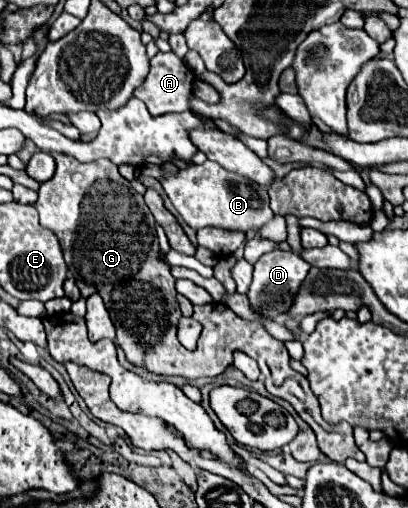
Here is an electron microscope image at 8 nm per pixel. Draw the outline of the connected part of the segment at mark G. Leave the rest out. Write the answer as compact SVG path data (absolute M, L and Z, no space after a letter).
M49 154L55 158L57 170L47 184L41 184L37 208L41 226L51 228L57 234L71 274L95 286L105 304L145 304L145 310L141 312L109 310L115 320L119 346L131 364L147 368L153 374L195 380L201 376L219 376L233 364L235 350L245 352L259 362L267 392L287 400L313 428L317 444L327 458L339 464L347 458L359 462L365 460L365 454L355 444L353 426L347 422L331 424L323 420L319 402L311 392L307 378L291 368L285 344L275 340L259 320L243 320L227 306L215 302L195 306L193 318L201 322L203 332L197 348L193 352L185 350L177 340L177 320L181 318L181 312L175 300L175 278L171 276L171 266L157 258L159 242L155 234L155 218L143 196L131 188L111 160L79 162L67 154Z

